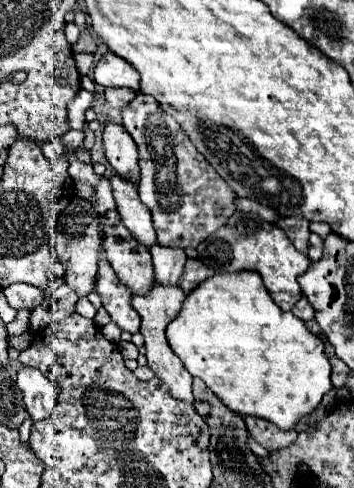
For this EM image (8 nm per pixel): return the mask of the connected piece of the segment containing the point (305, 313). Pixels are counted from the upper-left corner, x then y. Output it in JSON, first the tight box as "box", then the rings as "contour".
{"box":[292,295,314,321],"contour":[[[302,295],[302,297],[300,297],[300,301],[294,305],[292,313],[294,313],[296,317],[300,317],[302,321],[308,321],[308,319],[312,319],[312,317],[314,317],[312,305],[310,305],[310,301],[308,301],[304,295]]]}

